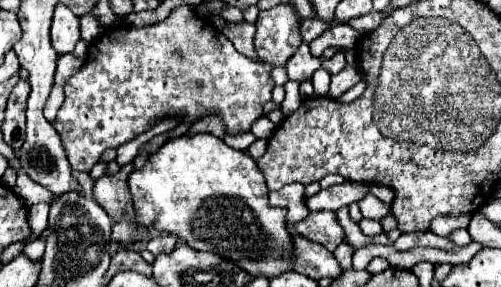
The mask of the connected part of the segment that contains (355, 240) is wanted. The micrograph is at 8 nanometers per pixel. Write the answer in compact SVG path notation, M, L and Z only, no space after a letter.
M340 208L336 212L336 216L338 216L338 220L340 220L340 224L342 224L344 232L346 232L348 244L352 244L354 248L362 248L362 246L368 246L368 244L392 244L384 232L378 234L378 236L366 236L366 234L362 234L360 226L350 220L348 208Z

